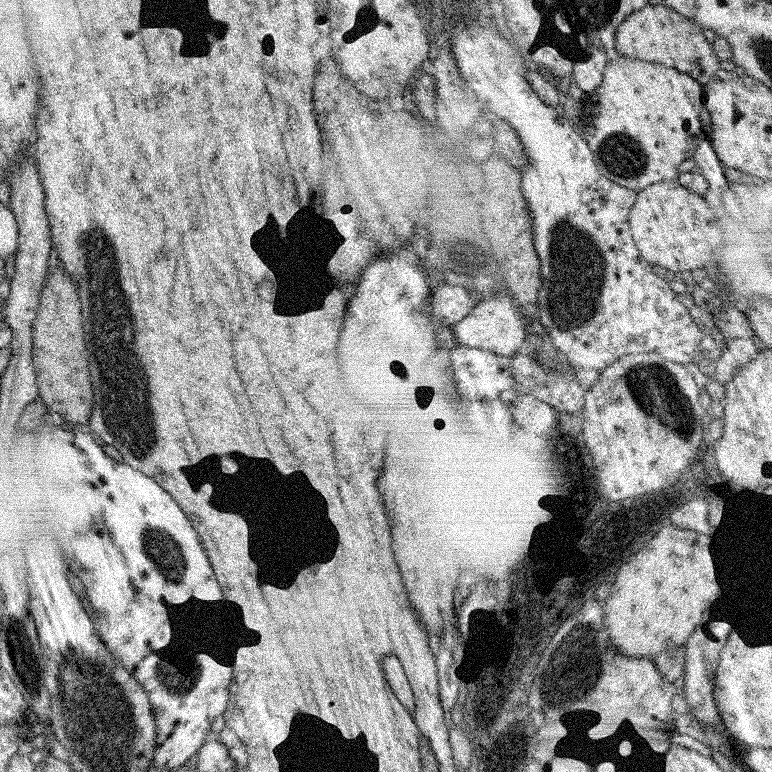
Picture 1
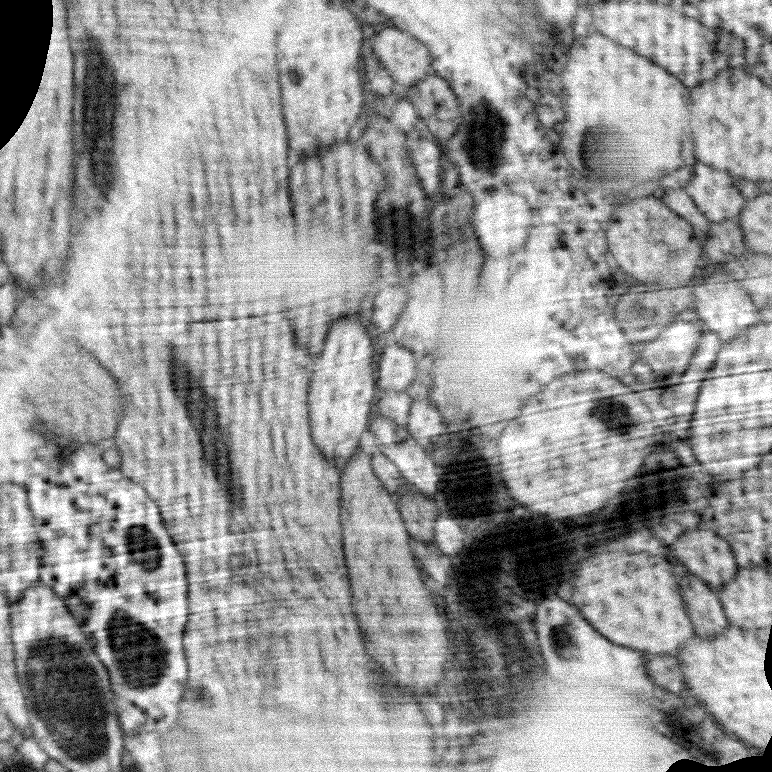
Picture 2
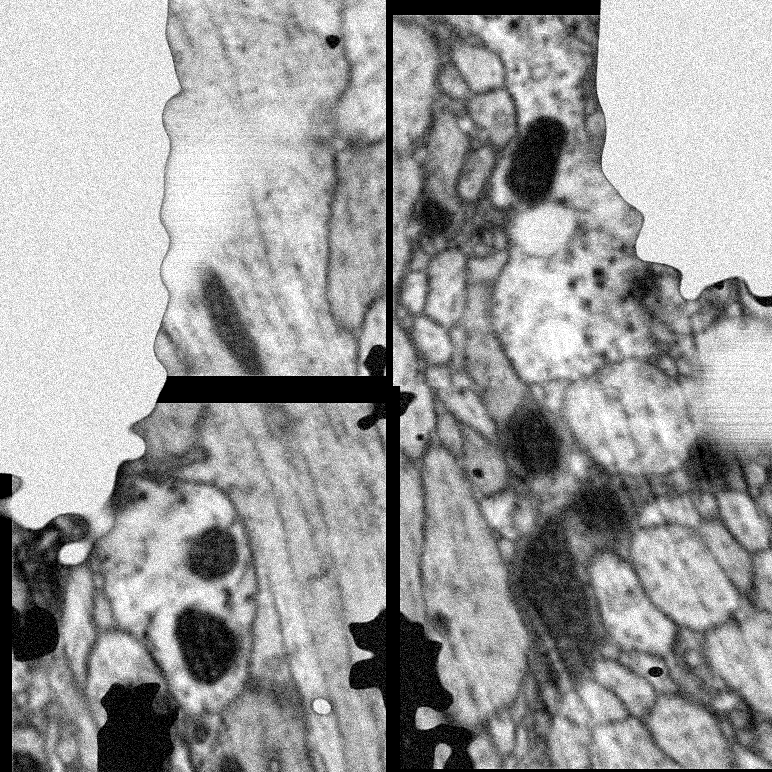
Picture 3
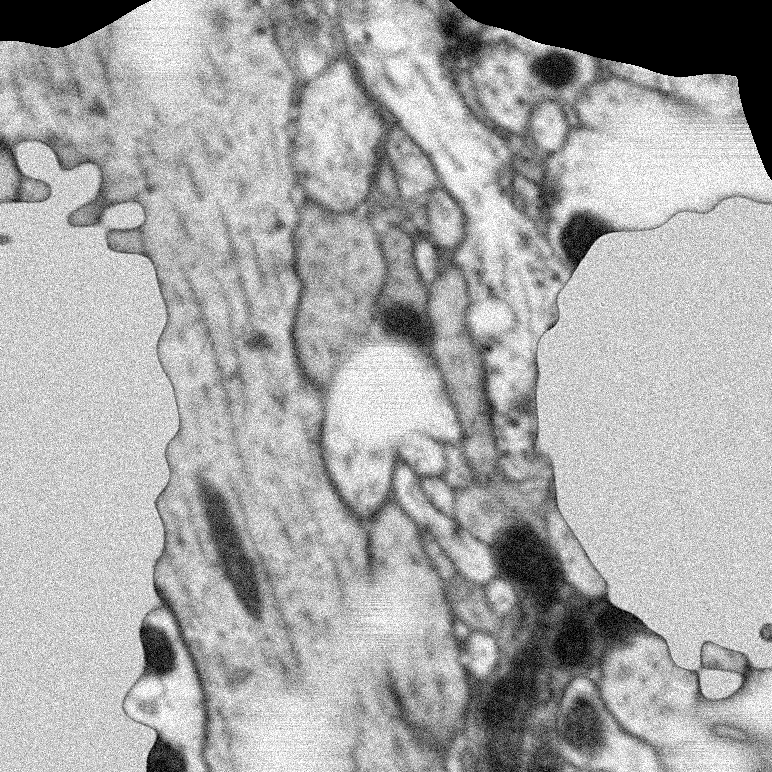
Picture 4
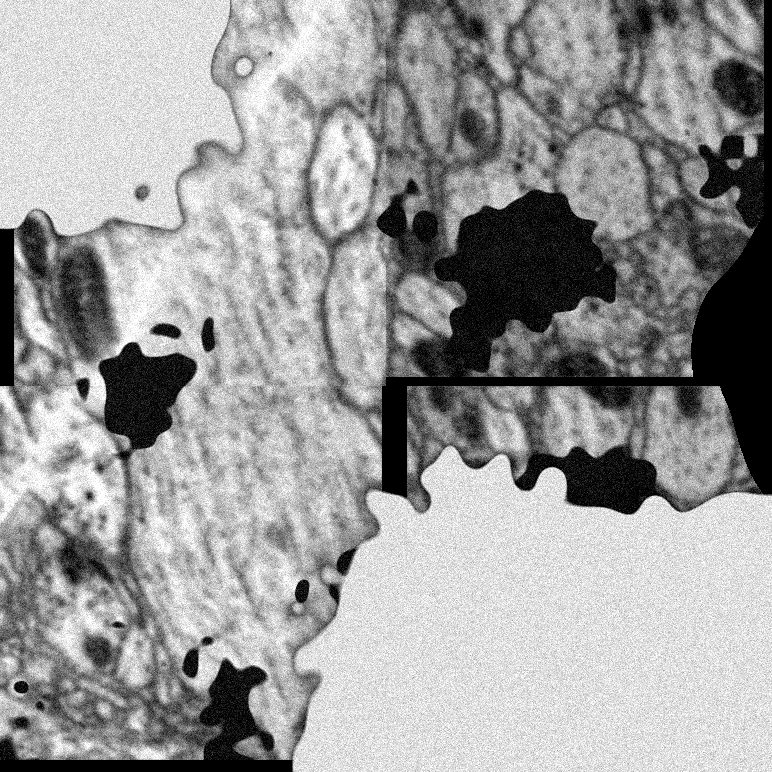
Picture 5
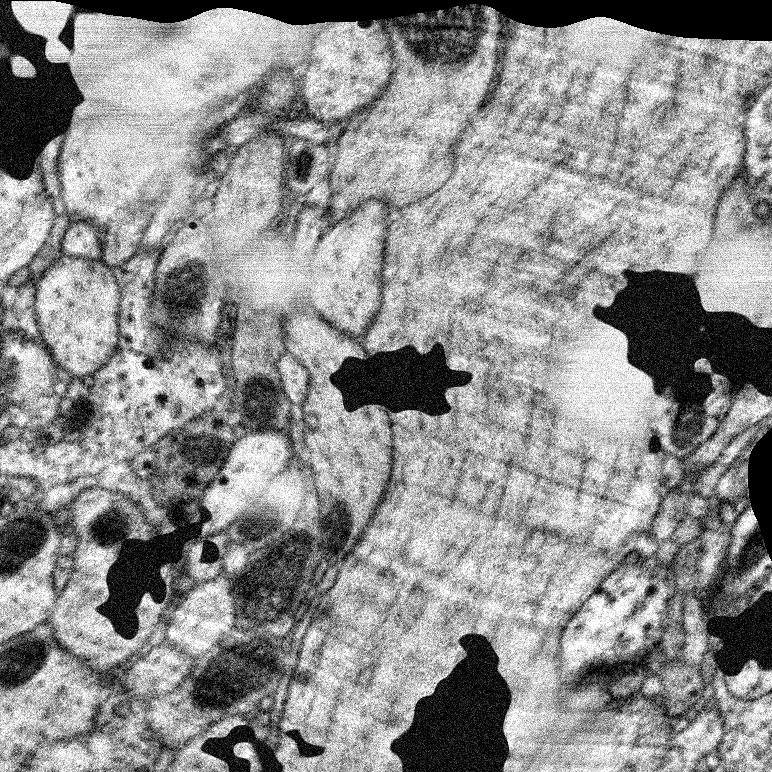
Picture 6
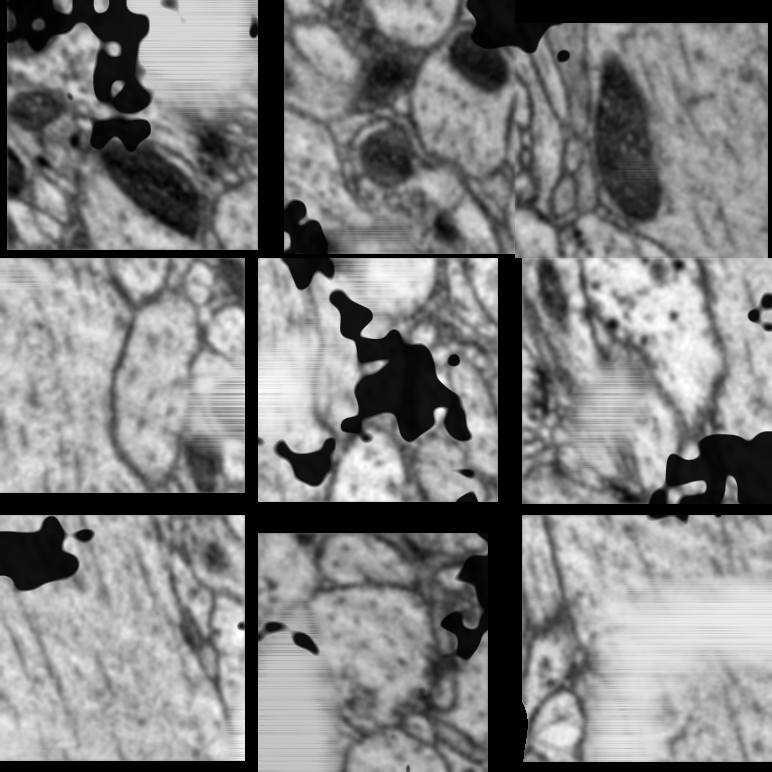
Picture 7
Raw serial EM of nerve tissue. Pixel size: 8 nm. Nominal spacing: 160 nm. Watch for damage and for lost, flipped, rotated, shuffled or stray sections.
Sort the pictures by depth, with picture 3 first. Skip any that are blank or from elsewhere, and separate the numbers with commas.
3, 2, 4, 1, 7, 5, 6

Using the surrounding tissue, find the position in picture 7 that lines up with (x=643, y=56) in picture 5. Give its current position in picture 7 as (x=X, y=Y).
(x=460, y=664)

